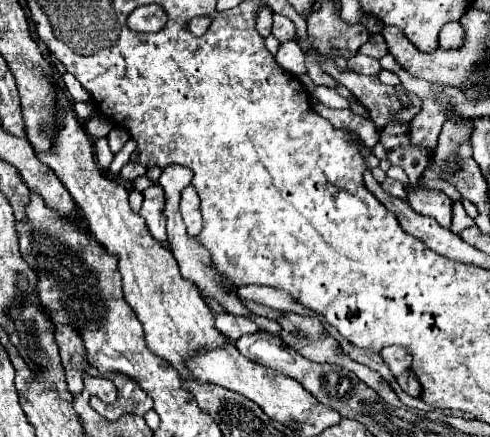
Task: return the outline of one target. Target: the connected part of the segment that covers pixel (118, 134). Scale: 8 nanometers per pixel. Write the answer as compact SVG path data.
M115 126L111 132L109 132L109 136L107 136L107 140L109 140L109 146L111 146L111 150L113 150L113 154L117 154L121 148L123 148L123 144L129 140L129 134L123 130L123 128L119 128L119 126Z

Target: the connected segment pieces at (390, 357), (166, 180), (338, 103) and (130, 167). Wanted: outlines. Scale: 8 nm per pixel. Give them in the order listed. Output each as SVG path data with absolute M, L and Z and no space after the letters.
M387 346L381 350L381 354L383 354L383 360L391 366L391 372L395 372L397 376L409 370L411 366L411 354L403 346Z
M167 166L159 178L159 184L165 192L181 192L193 178L193 172L187 166Z
M316 86L311 92L314 101L321 102L325 106L333 109L347 109L350 107L349 101L340 96L335 90L326 86Z
M127 162L125 166L123 166L123 170L121 170L121 178L123 180L135 180L137 176L143 176L147 172L147 168L145 166L141 166L139 162Z

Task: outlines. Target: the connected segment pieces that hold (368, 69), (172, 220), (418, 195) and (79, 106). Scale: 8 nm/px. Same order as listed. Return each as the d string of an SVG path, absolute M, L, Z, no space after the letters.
M359 52L347 60L348 66L351 70L368 76L374 76L383 69L383 67L378 65L377 62L378 60L376 61L377 65L374 65L374 61L373 65L371 65L371 58Z
M169 196L169 198L167 198L165 214L167 214L167 234L169 234L169 246L171 246L173 258L175 258L175 260L177 260L177 264L179 264L179 272L181 272L181 276L183 276L185 280L193 282L205 298L213 298L215 302L219 302L227 314L249 318L249 320L251 320L251 322L255 322L261 330L265 330L265 332L269 332L269 334L279 334L279 326L277 326L277 322L275 322L275 320L269 320L269 318L257 316L257 314L253 314L249 308L245 308L245 306L243 306L243 302L241 302L241 300L239 300L239 296L235 294L237 286L235 286L233 282L229 282L229 278L227 278L225 274L221 274L221 272L217 272L217 270L215 270L215 266L213 266L213 262L211 262L211 254L209 254L209 250L207 250L205 246L201 246L201 244L197 242L197 238L193 238L193 236L189 236L189 234L187 234L185 224L183 224L183 220L179 218L179 198L177 198L177 196Z
M429 188L409 190L405 202L407 202L417 214L431 216L431 218L435 218L441 226L449 228L449 224L451 224L451 204L453 204L453 200L451 200L447 194L443 194L441 190L429 190Z
M76 102L73 106L73 109L77 117L79 116L81 119L89 119L97 112L95 105L87 102Z

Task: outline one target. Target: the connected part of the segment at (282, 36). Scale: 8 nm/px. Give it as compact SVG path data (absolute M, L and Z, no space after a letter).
M273 14L273 34L281 44L295 40L295 24L281 14Z

